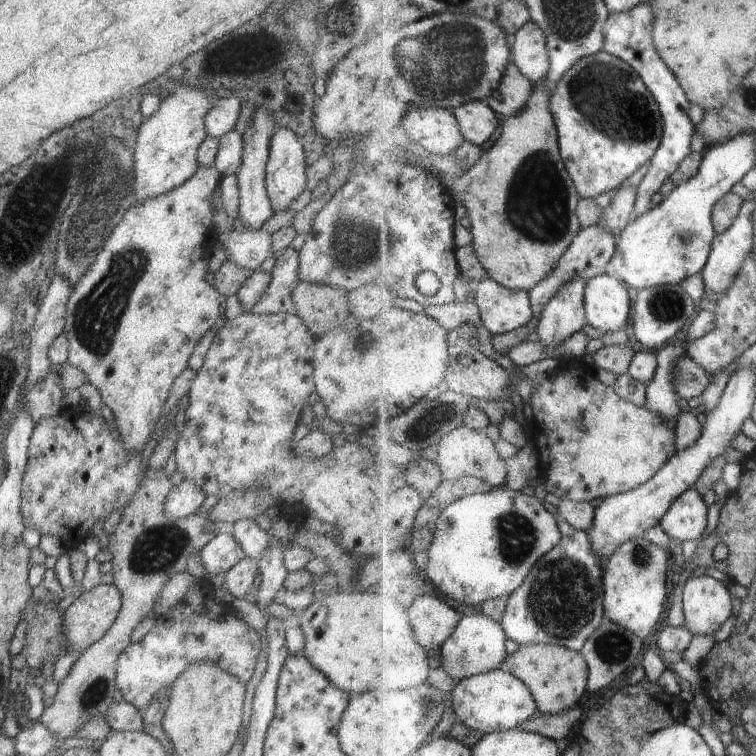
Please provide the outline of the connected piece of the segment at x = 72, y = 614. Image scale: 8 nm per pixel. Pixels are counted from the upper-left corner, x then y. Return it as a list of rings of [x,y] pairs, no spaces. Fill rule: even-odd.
[[[111,584],[98,585],[88,592],[83,592],[63,614],[62,632],[66,636],[66,653],[82,654],[92,644],[98,642],[118,618],[122,599],[119,590]]]

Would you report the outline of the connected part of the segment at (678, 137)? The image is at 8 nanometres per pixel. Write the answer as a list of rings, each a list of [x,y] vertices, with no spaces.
[[[645,2],[631,11],[611,11],[611,18],[608,19],[605,26],[607,36],[605,51],[625,60],[643,76],[648,88],[651,88],[656,100],[659,101],[665,120],[665,135],[662,146],[651,160],[652,164],[650,164],[647,175],[639,184],[639,199],[635,208],[636,218],[642,218],[648,212],[652,212],[654,194],[661,192],[664,184],[679,171],[680,165],[693,152],[692,142],[694,142],[694,134],[697,130],[697,125],[690,118],[690,108],[692,108],[693,102],[688,98],[688,93],[680,84],[680,79],[676,73],[664,62],[664,58],[656,46],[655,22],[656,13],[652,10],[652,3]]]

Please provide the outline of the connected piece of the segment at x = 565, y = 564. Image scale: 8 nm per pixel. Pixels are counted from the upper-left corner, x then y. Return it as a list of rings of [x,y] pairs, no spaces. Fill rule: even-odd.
[[[577,530],[574,536],[564,536],[562,542],[549,552],[532,569],[524,586],[510,599],[503,627],[510,639],[520,646],[524,644],[549,644],[581,651],[606,618],[605,611],[605,563],[594,550],[589,531]]]

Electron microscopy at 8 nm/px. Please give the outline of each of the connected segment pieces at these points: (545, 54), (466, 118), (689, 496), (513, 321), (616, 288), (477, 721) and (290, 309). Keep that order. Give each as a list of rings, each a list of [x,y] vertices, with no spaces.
[[[532,21],[512,39],[513,62],[532,80],[540,83],[550,74],[552,60],[546,32]]]
[[[468,101],[454,110],[468,142],[486,144],[498,130],[500,120],[492,105],[486,101]]]
[[[695,485],[688,492],[678,497],[661,526],[672,538],[681,542],[684,540],[699,540],[704,538],[708,528],[708,506],[704,495]]]
[[[492,277],[479,284],[477,302],[483,324],[493,335],[516,332],[533,322],[531,292],[506,288]]]
[[[600,275],[588,281],[587,317],[589,324],[605,333],[626,330],[634,304],[628,286],[618,277]]]
[[[506,667],[461,680],[451,692],[453,708],[458,720],[466,726],[482,731],[486,735],[496,731],[514,730],[540,713],[539,704],[527,681],[520,680]]]
[[[287,247],[278,253],[276,264],[270,273],[272,280],[258,304],[250,308],[250,314],[275,315],[278,313],[295,314],[292,292],[298,288],[299,252]]]

